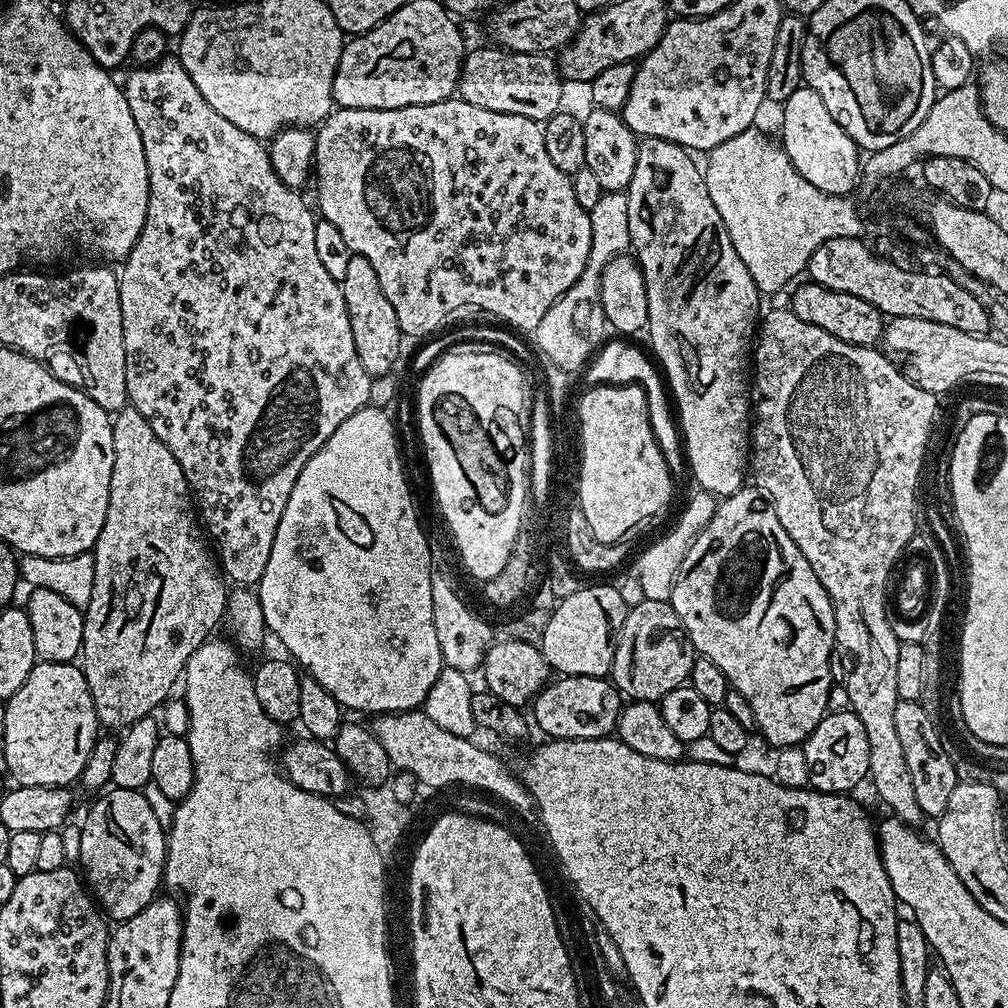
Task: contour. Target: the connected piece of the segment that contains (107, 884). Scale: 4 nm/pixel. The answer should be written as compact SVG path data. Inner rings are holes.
M112 786L95 798L97 800L88 812L88 824L82 827L78 864L99 907L109 917L112 915L113 921L129 920L157 899L159 892L156 891L160 884L162 888L166 830L158 824L154 811L140 790Z

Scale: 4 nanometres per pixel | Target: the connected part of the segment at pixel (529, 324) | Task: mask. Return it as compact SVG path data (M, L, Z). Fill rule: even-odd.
M453 98L394 110L337 107L315 129L314 135L314 184L316 180L316 196L320 199L319 215L338 226L352 253L364 256L366 262L374 266L374 274L378 274L378 282L382 282L382 294L386 294L390 306L394 306L394 314L398 314L398 326L405 337L431 337L455 325L456 316L463 312L489 312L490 315L505 320L500 321L505 325L524 334L531 333L538 322L546 318L546 310L550 310L550 306L554 306L554 302L562 298L562 294L566 294L566 290L574 286L574 282L578 282L578 278L593 259L594 241L592 223L588 217L589 209L580 205L578 198L574 198L571 176L558 170L558 166L550 162L544 129L535 120L522 118L518 114L498 114L494 110L482 110L478 106L470 106L470 102Z

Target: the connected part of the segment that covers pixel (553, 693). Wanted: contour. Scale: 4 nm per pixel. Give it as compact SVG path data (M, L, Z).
M566 675L556 679L545 684L530 705L531 719L535 727L537 724L545 732L545 737L554 740L602 740L615 733L616 721L620 719L622 694L611 679Z

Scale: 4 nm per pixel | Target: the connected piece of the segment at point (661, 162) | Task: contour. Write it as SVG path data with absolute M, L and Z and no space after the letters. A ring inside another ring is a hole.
M651 138L645 139L640 144L640 153L638 154L638 162L634 168L634 178L630 178L627 186L628 194L628 221L630 222L630 247L634 253L635 259L640 265L640 269L644 271L644 281L646 282L646 298L648 299L648 326L646 329L646 336L652 339L652 348L656 351L655 359L658 361L659 367L662 369L663 375L666 377L667 387L670 389L671 399L674 401L675 411L678 413L678 427L682 433L683 451L686 453L687 467L690 469L690 476L697 480L699 487L705 492L712 493L717 498L723 498L734 494L739 488L745 487L746 480L744 480L744 472L746 476L746 469L750 464L750 417L754 412L754 404L750 399L750 357L754 352L754 341L758 336L758 321L761 319L762 311L760 312L760 299L762 293L757 288L754 278L750 278L750 270L746 270L746 266L742 262L742 258L738 258L738 250L734 250L734 242L730 242L730 234L726 230L726 226L722 222L722 214L718 214L718 206L714 206L714 202L710 198L710 190L704 181L704 172L698 165L692 161L693 153L689 149L682 147L681 144L674 144L671 140L654 140Z

